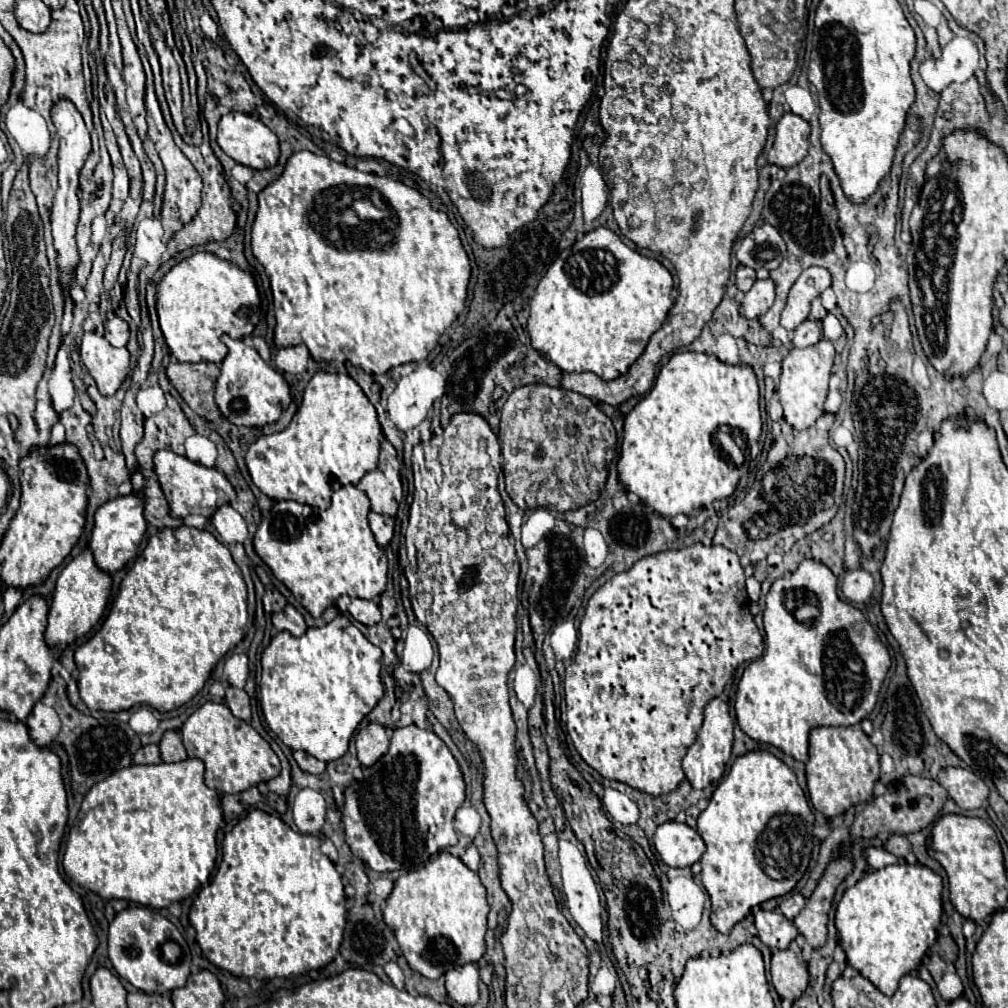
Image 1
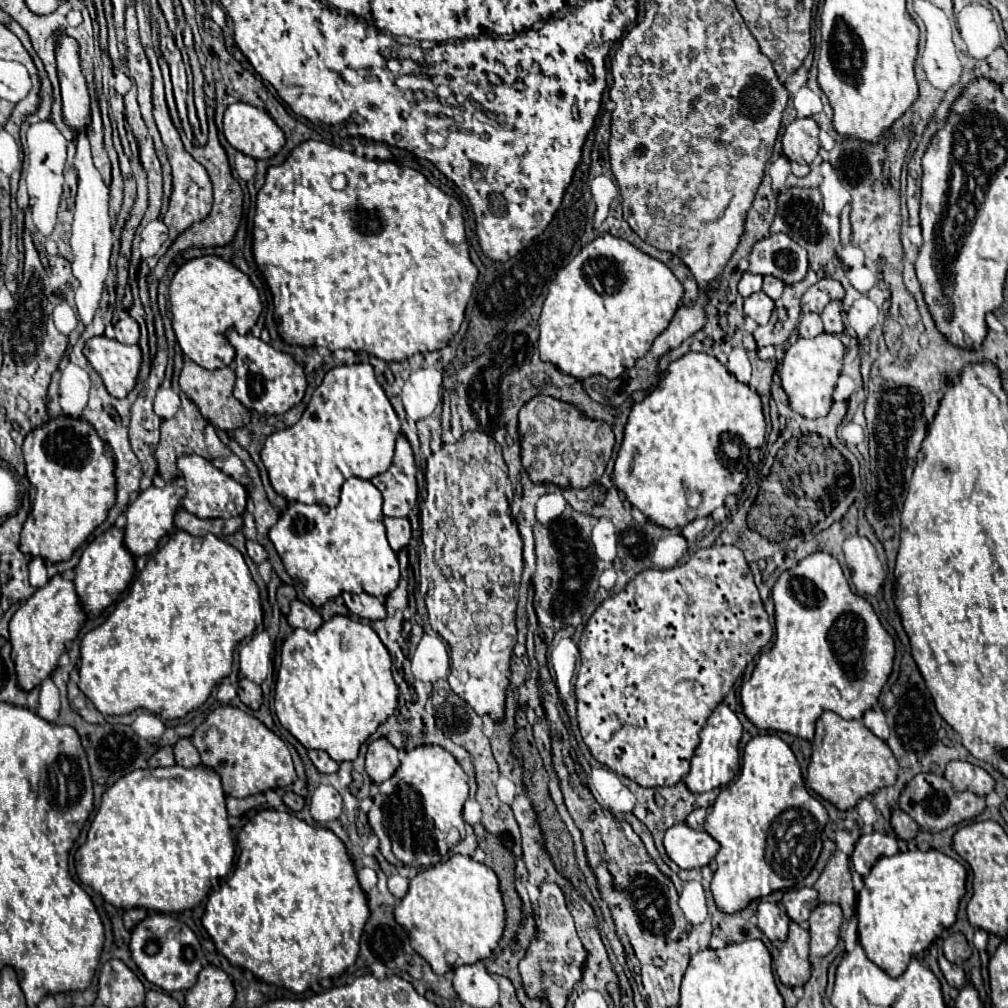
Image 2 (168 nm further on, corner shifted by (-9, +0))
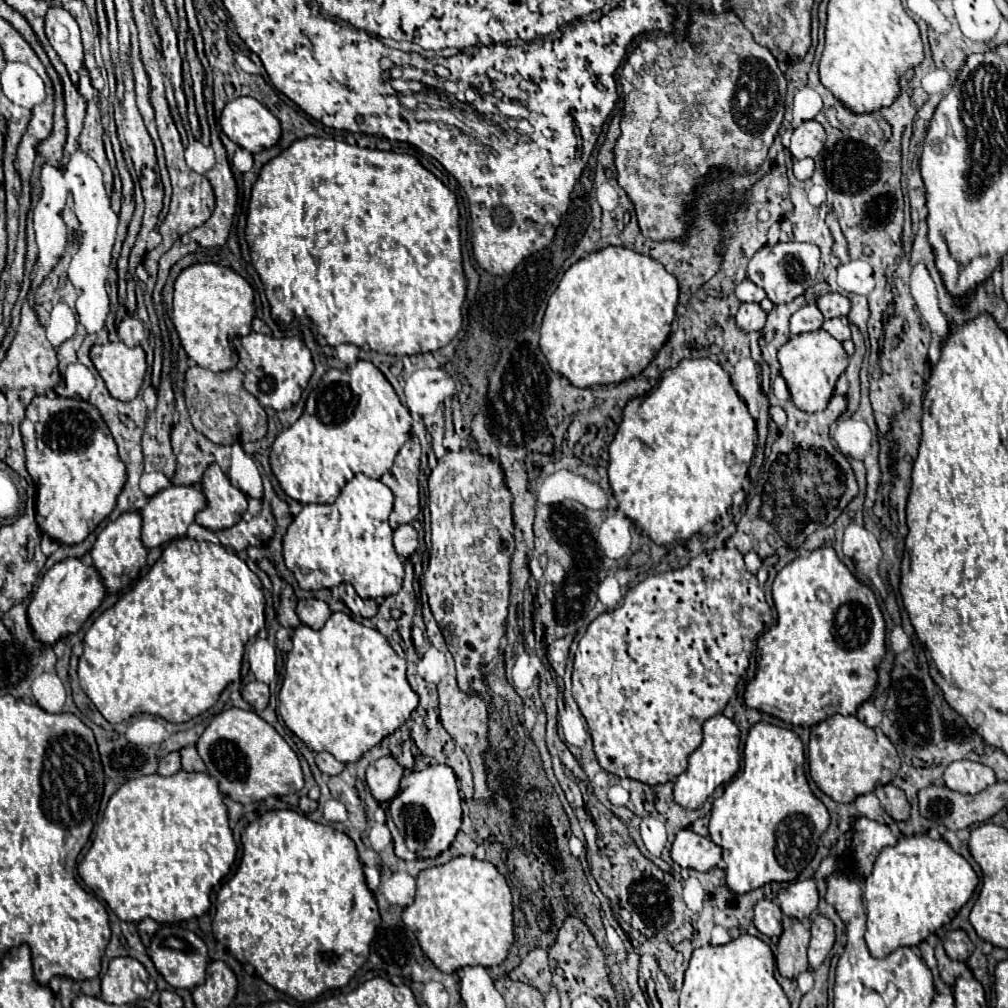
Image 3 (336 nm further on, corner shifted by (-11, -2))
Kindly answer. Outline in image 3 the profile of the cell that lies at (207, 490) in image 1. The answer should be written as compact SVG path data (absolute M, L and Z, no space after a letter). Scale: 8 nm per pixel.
M211 463L201 479L201 489L207 499L205 509L201 509L195 517L195 523L207 529L227 529L235 525L245 509L247 509L247 497L231 485L227 475L219 469L217 463Z

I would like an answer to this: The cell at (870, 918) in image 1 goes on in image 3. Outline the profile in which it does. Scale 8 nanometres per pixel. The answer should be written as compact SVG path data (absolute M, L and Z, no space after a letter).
M927 835L901 837L895 847L885 847L873 867L873 873L865 879L865 907L867 907L867 933L865 941L869 953L877 959L883 959L897 951L899 947L915 947L929 939L937 929L949 925L959 909L971 899L979 879L973 867L951 849L943 839L929 839Z

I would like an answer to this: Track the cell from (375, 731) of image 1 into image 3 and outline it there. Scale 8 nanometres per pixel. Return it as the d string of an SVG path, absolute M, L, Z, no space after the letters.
M381 757L367 769L367 785L377 801L389 801L399 791L403 767L393 757Z

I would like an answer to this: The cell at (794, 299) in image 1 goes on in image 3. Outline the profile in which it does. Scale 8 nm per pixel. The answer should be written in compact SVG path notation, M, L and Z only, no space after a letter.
M825 293L817 299L817 307L819 311L825 315L825 319L833 319L833 317L843 317L849 313L849 299L841 293Z

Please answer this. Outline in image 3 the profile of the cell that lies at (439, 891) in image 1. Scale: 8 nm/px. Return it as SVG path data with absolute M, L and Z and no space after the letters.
M455 857L441 867L423 869L417 875L417 895L413 903L403 911L403 923L415 929L423 953L443 973L453 973L465 965L493 967L507 957L509 947L513 943L511 891L505 877L489 861L479 861L473 857Z

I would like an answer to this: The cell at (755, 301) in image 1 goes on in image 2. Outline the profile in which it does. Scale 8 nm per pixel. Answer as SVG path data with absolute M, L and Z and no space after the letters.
M755 293L747 297L743 303L743 313L759 325L765 325L769 321L773 309L775 309L775 303L765 293Z

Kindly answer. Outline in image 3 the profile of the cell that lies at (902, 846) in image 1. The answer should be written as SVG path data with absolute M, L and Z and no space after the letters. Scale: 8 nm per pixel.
M883 785L877 787L875 795L879 797L881 805L885 805L885 811L895 819L895 821L909 821L911 817L911 807L905 799L905 793L901 789L897 789L895 785Z

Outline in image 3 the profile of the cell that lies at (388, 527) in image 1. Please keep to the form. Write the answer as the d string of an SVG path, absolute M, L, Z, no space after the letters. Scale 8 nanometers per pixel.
M401 525L393 531L393 543L401 557L409 557L417 549L417 531L411 525Z

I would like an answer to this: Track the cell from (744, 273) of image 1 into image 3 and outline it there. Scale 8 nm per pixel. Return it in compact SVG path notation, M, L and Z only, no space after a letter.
M745 279L743 283L737 285L735 295L739 297L739 301L743 303L759 303L761 299L765 299L765 291L761 287L757 287L753 281Z

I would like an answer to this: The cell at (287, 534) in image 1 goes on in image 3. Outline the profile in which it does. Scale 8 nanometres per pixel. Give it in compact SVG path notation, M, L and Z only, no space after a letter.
M357 473L341 491L335 503L331 505L305 505L303 511L293 517L291 525L283 535L283 557L287 569L293 571L297 581L303 581L305 589L333 589L341 583L353 585L361 599L377 599L379 603L389 595L397 593L403 583L403 563L393 549L393 529L387 519L393 509L393 493L387 485L377 479Z

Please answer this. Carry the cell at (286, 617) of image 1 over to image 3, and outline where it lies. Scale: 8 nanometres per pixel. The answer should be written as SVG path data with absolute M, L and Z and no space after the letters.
M301 599L297 603L297 615L303 625L307 625L311 629L321 629L325 625L325 621L329 619L331 611L329 611L327 603L323 603L323 601Z

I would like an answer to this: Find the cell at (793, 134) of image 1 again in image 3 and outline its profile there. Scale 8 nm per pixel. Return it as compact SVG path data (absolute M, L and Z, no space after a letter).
M805 121L793 131L789 151L795 159L805 157L815 159L815 155L821 153L823 145L825 145L825 129L817 121Z

